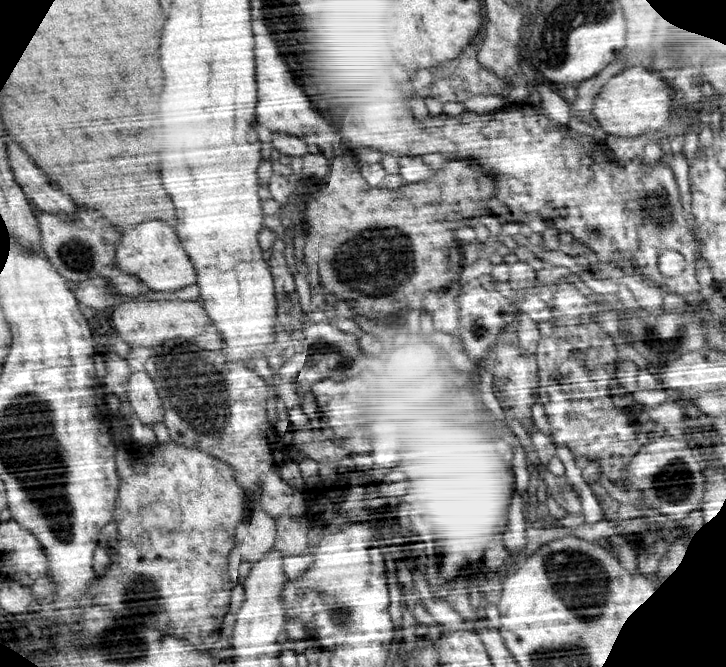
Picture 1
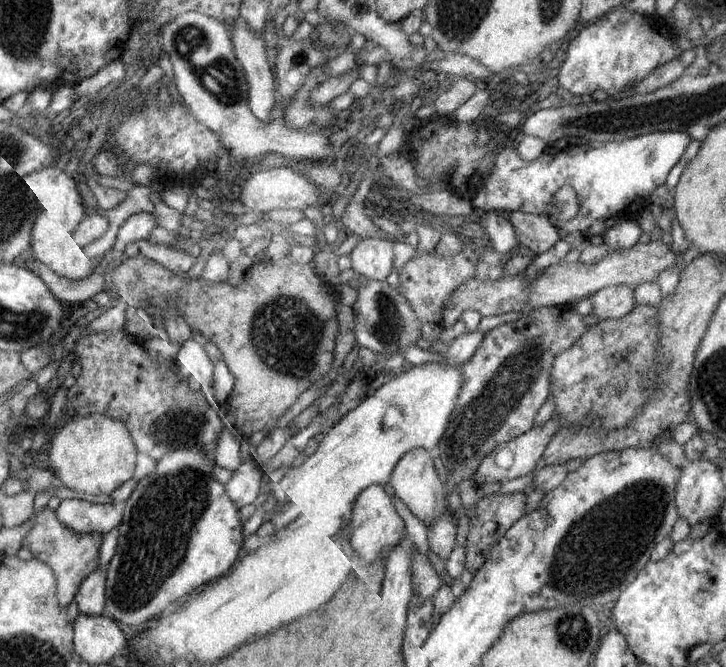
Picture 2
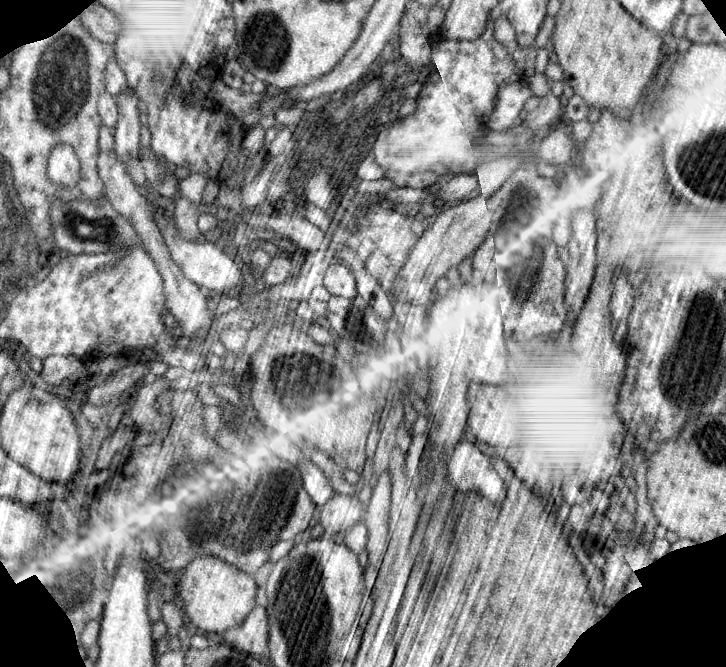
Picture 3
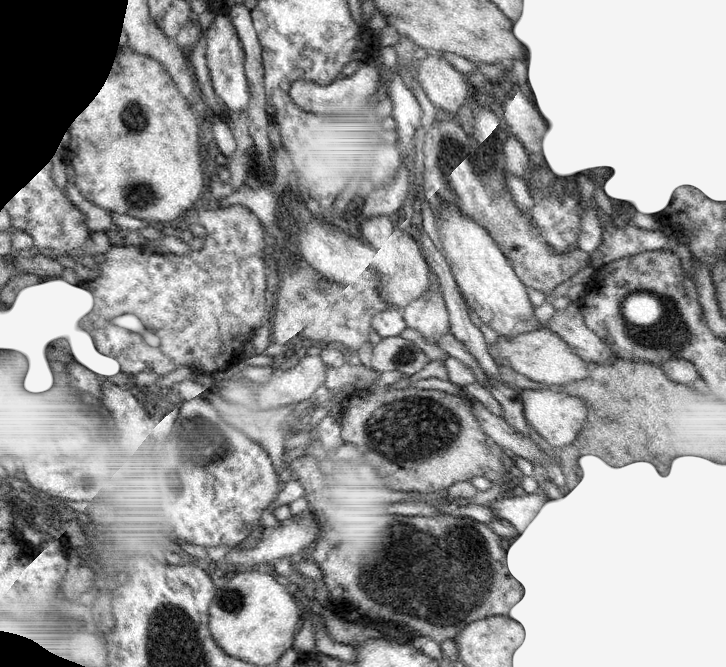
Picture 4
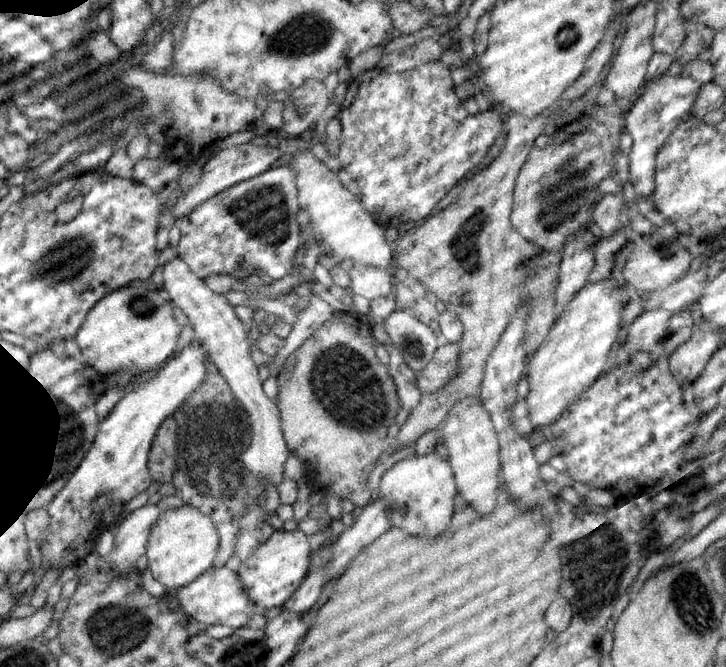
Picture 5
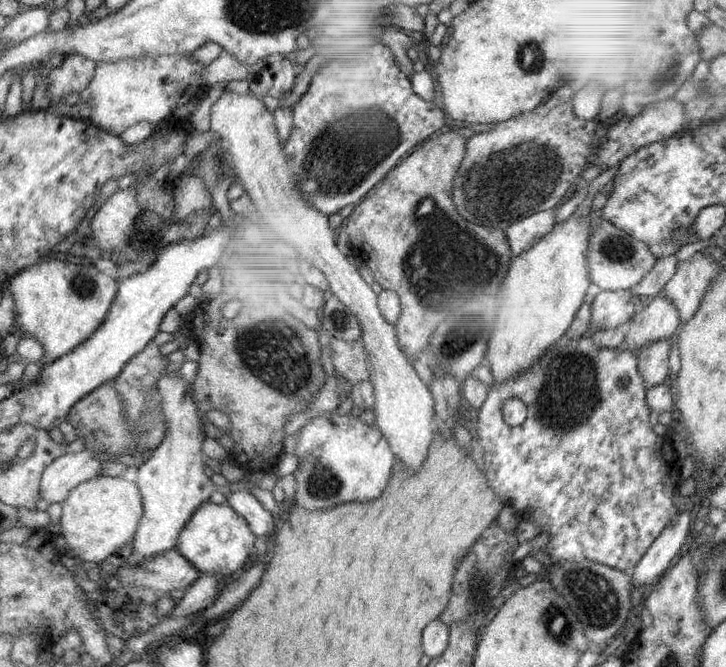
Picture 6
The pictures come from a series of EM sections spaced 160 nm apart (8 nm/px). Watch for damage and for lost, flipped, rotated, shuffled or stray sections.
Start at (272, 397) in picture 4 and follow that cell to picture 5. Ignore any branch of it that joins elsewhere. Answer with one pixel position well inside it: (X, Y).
(369, 283)

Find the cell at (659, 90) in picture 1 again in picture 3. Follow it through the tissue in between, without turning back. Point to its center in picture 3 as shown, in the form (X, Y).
(38, 430)

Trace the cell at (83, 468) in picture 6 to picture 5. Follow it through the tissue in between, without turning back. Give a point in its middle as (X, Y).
(131, 539)

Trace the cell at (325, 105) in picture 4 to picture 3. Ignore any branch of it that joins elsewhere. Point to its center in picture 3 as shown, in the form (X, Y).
(512, 98)

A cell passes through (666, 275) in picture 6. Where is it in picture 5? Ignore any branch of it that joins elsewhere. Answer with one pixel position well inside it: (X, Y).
(693, 285)

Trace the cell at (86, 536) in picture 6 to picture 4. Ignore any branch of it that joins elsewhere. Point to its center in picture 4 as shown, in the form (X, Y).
(500, 648)

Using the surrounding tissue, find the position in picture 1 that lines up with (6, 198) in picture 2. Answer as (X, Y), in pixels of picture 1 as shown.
(683, 78)

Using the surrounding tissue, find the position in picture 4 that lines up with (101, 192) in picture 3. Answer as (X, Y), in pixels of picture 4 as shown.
(110, 426)

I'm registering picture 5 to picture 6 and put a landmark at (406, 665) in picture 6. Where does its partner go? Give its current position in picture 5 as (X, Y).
(528, 653)

